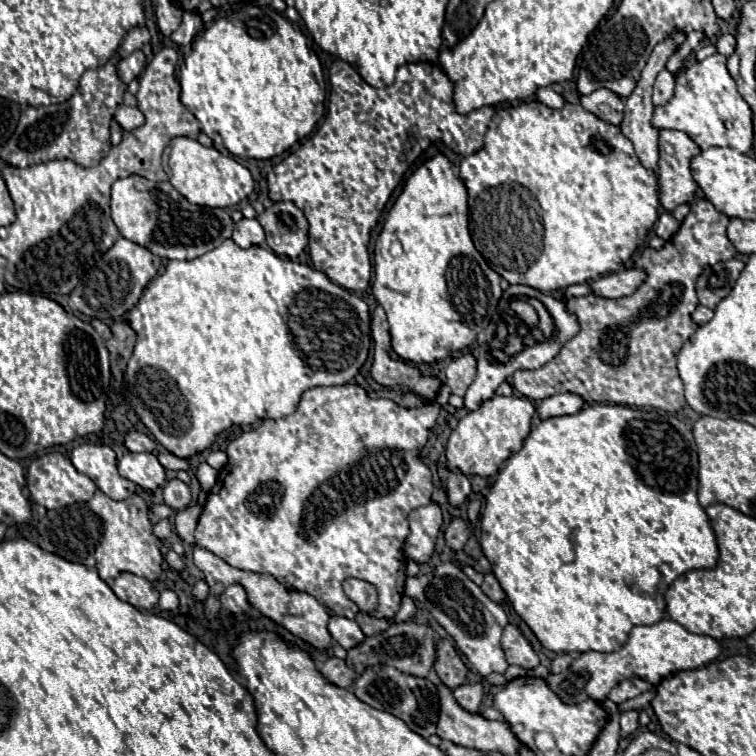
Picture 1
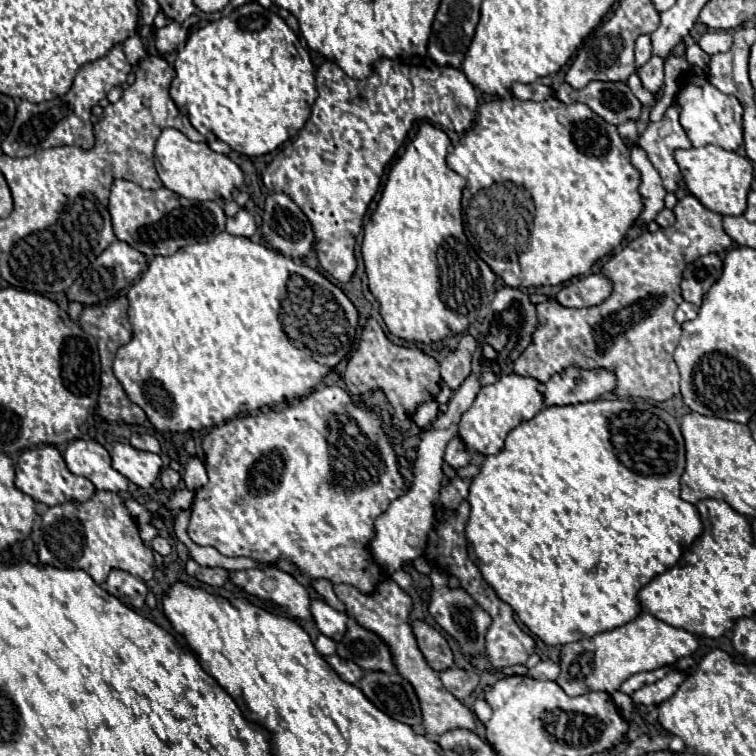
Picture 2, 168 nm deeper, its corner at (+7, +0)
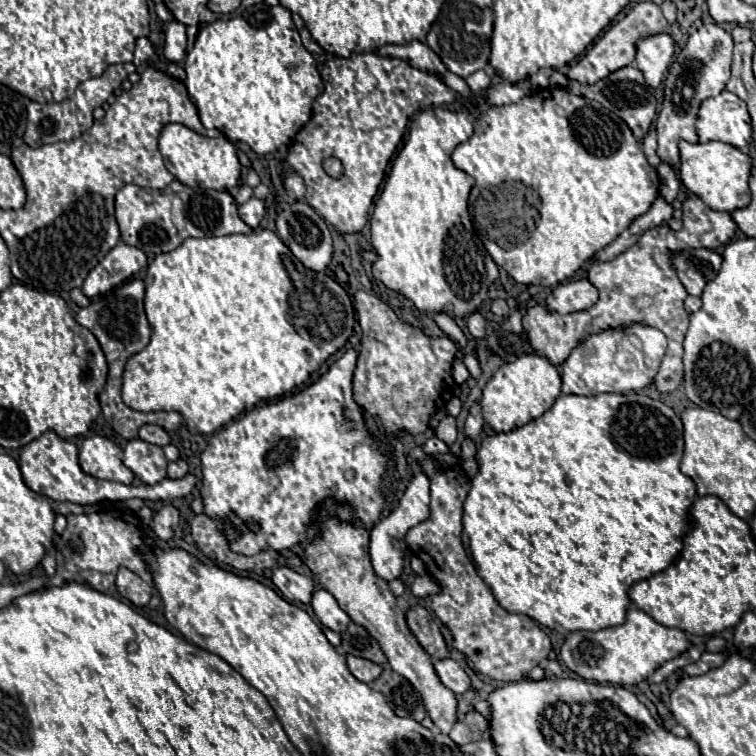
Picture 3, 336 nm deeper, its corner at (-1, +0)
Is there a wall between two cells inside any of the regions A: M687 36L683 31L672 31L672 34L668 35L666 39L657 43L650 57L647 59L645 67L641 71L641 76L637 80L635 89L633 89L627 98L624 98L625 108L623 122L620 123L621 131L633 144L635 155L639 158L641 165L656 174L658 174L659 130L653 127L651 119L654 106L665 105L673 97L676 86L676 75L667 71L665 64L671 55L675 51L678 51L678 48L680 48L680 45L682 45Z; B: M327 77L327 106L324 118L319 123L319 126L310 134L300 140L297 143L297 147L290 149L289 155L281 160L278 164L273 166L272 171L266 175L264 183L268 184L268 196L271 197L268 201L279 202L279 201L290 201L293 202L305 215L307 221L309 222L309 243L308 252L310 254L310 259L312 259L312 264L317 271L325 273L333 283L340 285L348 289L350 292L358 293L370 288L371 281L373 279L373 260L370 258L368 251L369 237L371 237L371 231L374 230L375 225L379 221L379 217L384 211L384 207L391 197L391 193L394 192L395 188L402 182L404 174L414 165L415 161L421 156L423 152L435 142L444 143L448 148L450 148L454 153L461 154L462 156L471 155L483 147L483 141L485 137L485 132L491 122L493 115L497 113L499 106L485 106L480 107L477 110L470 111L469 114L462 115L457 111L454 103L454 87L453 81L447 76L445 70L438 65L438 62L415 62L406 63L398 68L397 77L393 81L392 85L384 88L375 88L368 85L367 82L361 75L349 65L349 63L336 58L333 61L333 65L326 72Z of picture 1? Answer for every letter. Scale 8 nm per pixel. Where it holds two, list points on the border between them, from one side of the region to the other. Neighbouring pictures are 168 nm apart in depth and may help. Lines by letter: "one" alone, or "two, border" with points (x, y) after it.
A: two, border (665, 69), (663, 68), (656, 75), (652, 84), (651, 102), (654, 105)
B: one

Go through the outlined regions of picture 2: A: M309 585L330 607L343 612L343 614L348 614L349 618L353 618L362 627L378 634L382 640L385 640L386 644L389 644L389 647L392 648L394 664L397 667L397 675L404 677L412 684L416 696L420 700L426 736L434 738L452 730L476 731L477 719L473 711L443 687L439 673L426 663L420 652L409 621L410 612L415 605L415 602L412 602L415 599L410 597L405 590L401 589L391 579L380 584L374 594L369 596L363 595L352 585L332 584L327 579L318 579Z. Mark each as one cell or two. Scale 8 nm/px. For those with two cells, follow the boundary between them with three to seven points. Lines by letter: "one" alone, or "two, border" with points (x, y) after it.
A: two, border (333, 584), (333, 592), (345, 606), (346, 613)

